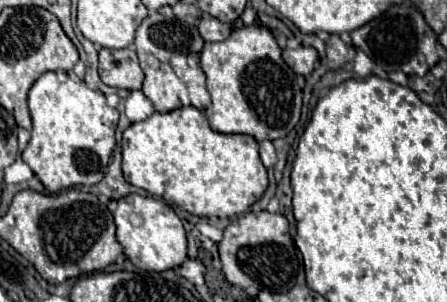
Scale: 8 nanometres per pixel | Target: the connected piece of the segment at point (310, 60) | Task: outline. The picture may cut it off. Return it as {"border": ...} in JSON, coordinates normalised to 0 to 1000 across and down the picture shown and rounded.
{"border":[[[669,152],[660,166],[647,166],[638,159],[633,166],[633,192],[642,205],[642,219],[660,238],[660,245],[673,245],[673,252],[687,252],[705,232],[705,205],[714,199],[709,185],[709,166],[696,159],[696,152]]]}

